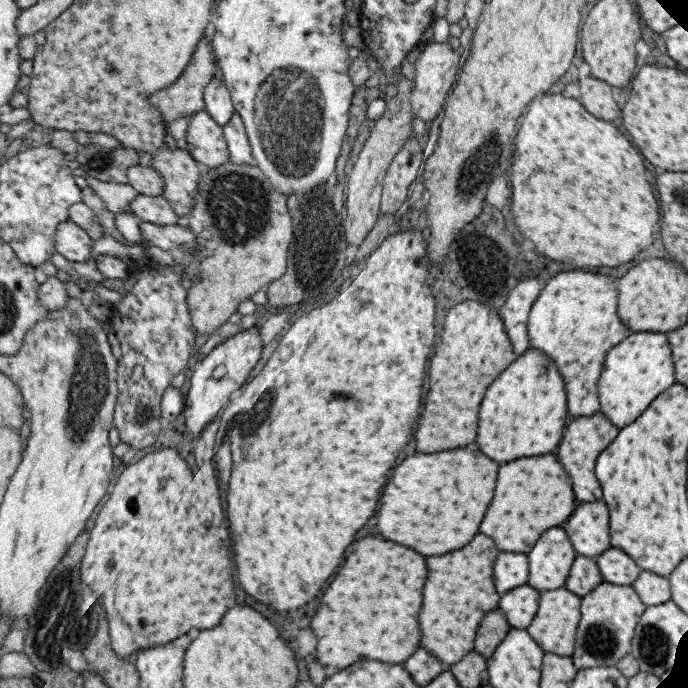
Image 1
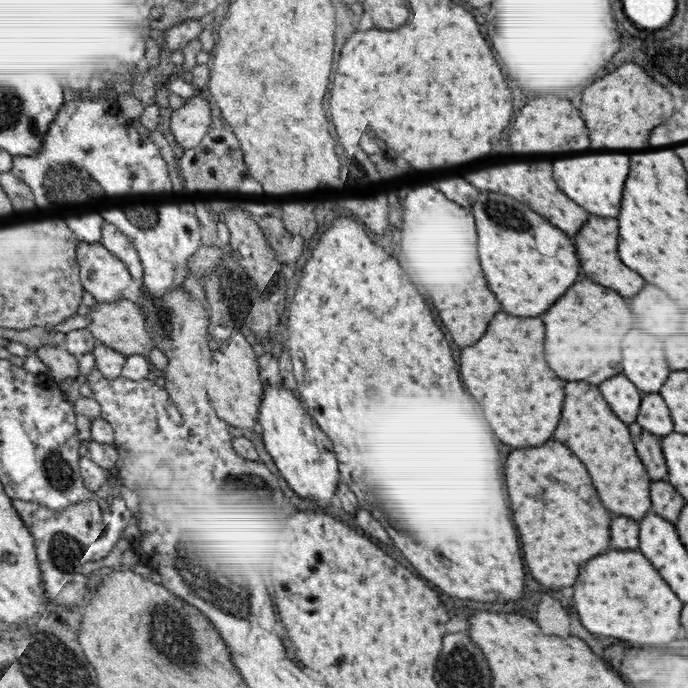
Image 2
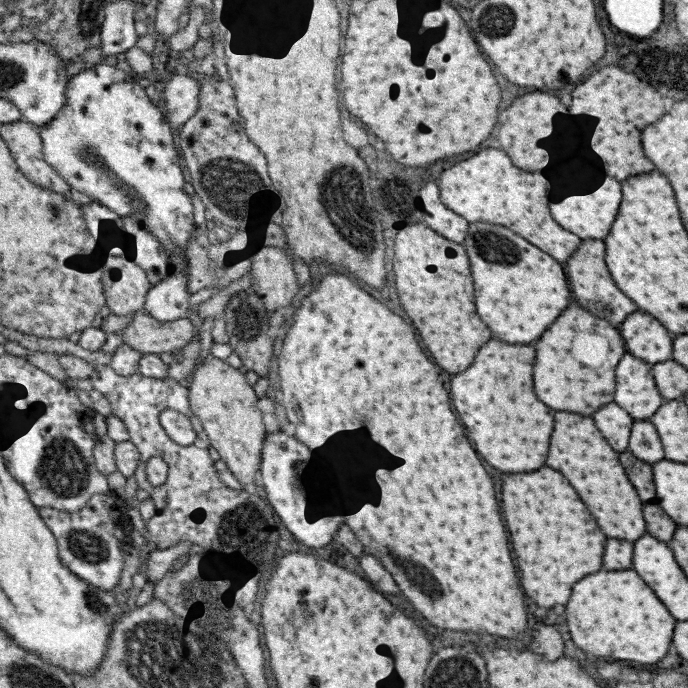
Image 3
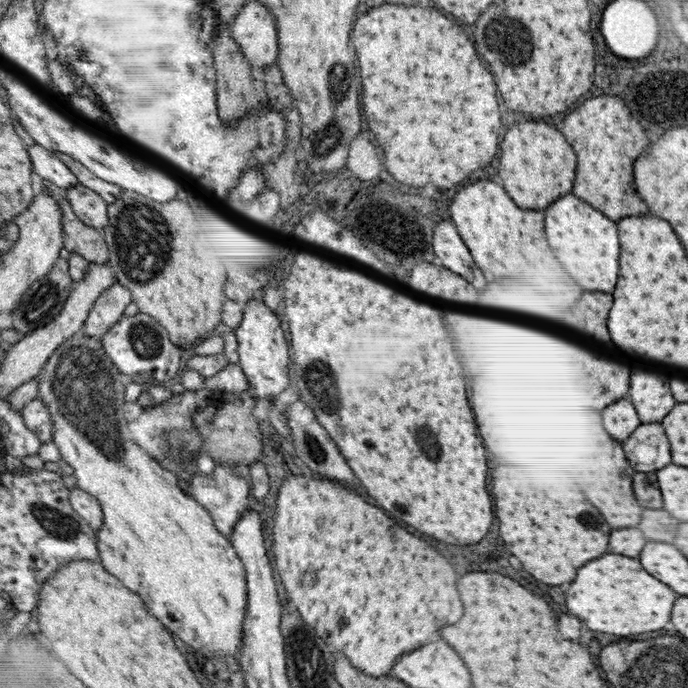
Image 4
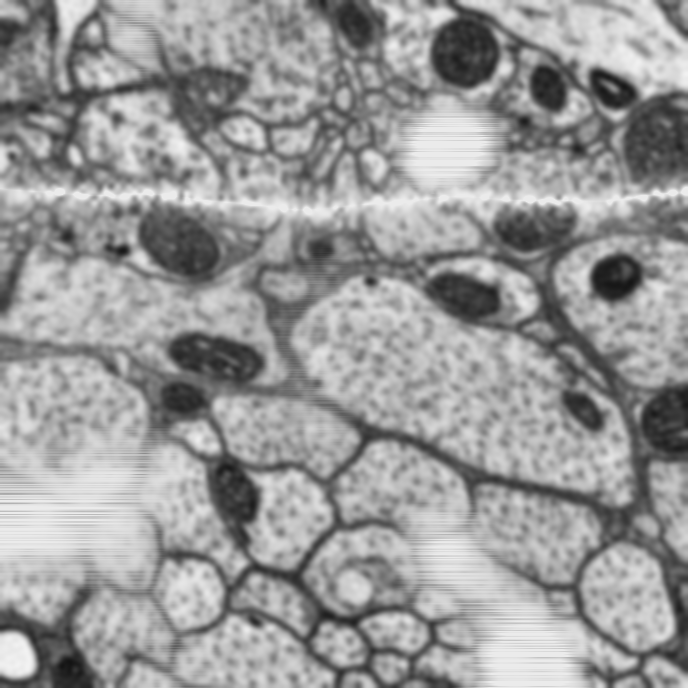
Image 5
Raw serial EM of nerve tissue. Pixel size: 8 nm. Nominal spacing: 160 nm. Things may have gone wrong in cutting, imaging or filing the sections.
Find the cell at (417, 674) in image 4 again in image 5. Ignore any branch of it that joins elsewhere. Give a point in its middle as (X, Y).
(675, 421)

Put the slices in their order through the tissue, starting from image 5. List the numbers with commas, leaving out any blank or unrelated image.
5, 3, 2, 1, 4

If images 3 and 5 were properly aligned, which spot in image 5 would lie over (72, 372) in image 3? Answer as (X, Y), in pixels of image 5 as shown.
(368, 70)

